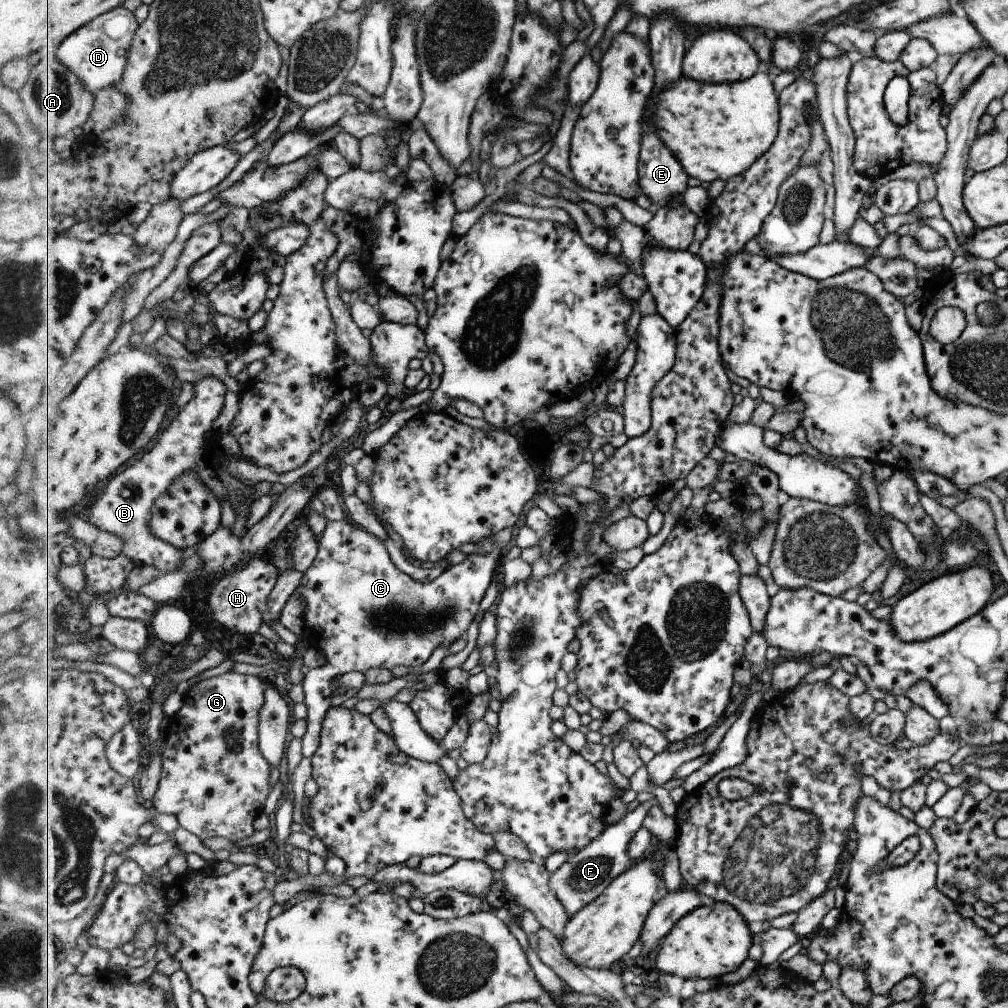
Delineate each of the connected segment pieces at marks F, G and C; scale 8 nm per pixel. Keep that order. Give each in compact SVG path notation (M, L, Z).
M654 797L639 804L634 811L626 813L621 821L609 825L596 841L576 852L557 872L551 874L549 884L571 917L595 902L617 877L631 868L634 863L629 856L629 846L637 831L644 825L649 810L656 804Z
M233 671L200 680L183 694L181 712L163 727L164 767L152 804L157 812L176 816L180 826L200 840L221 837L236 843L249 838L255 834L253 822L259 814L266 812L272 769L260 747L260 714L265 704L266 689L267 685L258 676Z
M345 520L327 521L322 535L316 561L304 572L300 585L295 590L305 598L305 637L326 658L323 666L308 670L301 684L305 692L302 703L306 707L305 718L308 722L308 732L302 738L302 754L310 759L320 749L325 716L332 708L331 698L335 694L333 681L345 673L366 673L371 668L393 670L395 666L407 666L414 669L423 666L435 650L451 650L453 642L459 640L473 624L481 600L489 590L489 583L493 582L497 570L495 568L503 557L502 548L493 543L494 536L491 536L477 542L475 552L467 555L463 562L448 566L442 575L431 582L421 583L399 570L385 550L385 544L363 527L355 528Z

